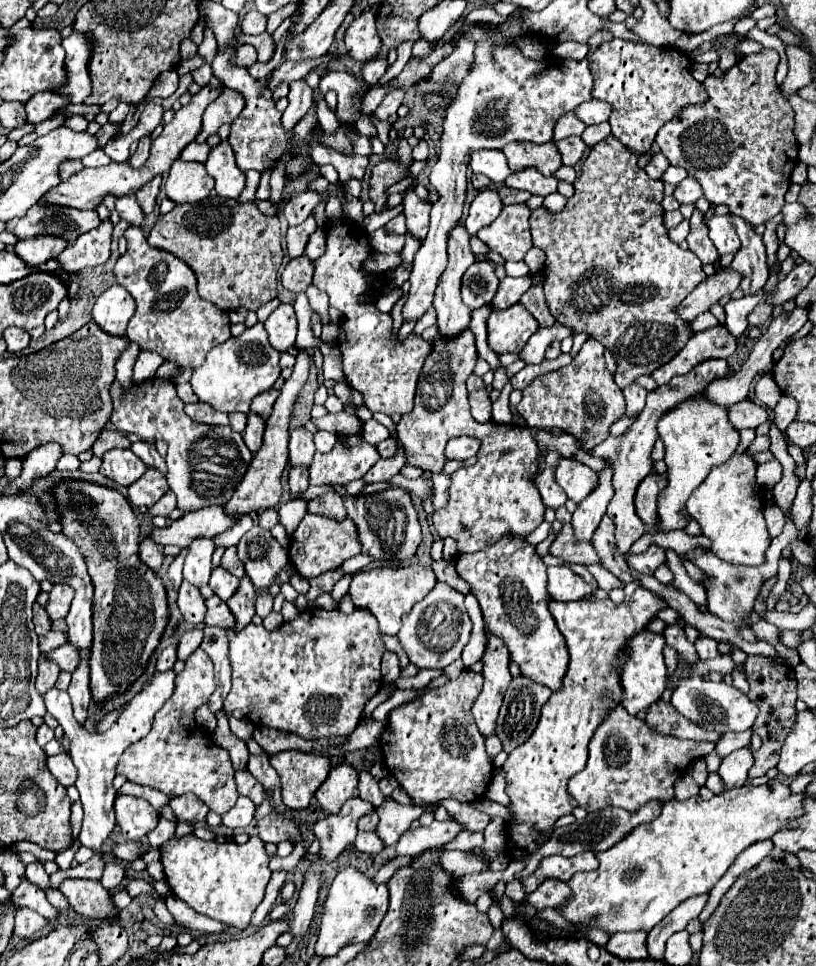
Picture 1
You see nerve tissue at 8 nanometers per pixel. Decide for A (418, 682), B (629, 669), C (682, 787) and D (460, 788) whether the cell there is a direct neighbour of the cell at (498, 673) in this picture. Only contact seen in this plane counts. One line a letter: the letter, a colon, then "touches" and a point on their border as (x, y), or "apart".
A: apart
B: apart
C: apart
D: touches (473, 704)

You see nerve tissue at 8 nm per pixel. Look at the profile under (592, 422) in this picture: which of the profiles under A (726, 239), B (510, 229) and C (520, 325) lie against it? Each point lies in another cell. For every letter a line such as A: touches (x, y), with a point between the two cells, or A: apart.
A: apart
B: apart
C: apart

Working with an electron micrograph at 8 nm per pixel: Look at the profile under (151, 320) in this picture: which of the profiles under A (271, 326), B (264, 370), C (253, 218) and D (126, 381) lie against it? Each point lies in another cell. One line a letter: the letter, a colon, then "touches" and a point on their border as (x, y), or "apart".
A: apart
B: touches (210, 350)
C: touches (191, 270)
D: touches (136, 345)

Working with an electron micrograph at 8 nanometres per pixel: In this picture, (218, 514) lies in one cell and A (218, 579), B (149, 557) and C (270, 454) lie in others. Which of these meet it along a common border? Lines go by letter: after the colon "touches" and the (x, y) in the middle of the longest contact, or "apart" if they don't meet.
A: apart
B: touches (153, 543)
C: touches (229, 513)

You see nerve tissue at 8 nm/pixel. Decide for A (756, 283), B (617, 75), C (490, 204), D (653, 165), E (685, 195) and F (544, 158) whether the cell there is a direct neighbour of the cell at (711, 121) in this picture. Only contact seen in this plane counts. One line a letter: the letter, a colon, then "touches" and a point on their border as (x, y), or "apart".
A: touches (742, 217)
B: touches (682, 108)
C: apart
D: touches (665, 157)
E: touches (698, 183)
F: apart

